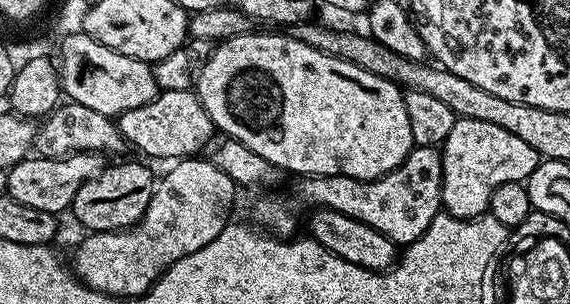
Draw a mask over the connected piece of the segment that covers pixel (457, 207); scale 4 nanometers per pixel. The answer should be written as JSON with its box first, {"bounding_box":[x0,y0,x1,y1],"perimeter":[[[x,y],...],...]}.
{"bounding_box":[441,118,539,221],"perimeter":[[[458,118],[452,127],[452,135],[441,145],[442,151],[442,209],[454,217],[467,221],[470,217],[481,217],[490,208],[492,191],[504,183],[513,181],[525,182],[527,177],[536,171],[539,155],[519,139],[512,131],[504,131],[504,127],[496,127],[496,123],[480,123],[480,119]]]}

